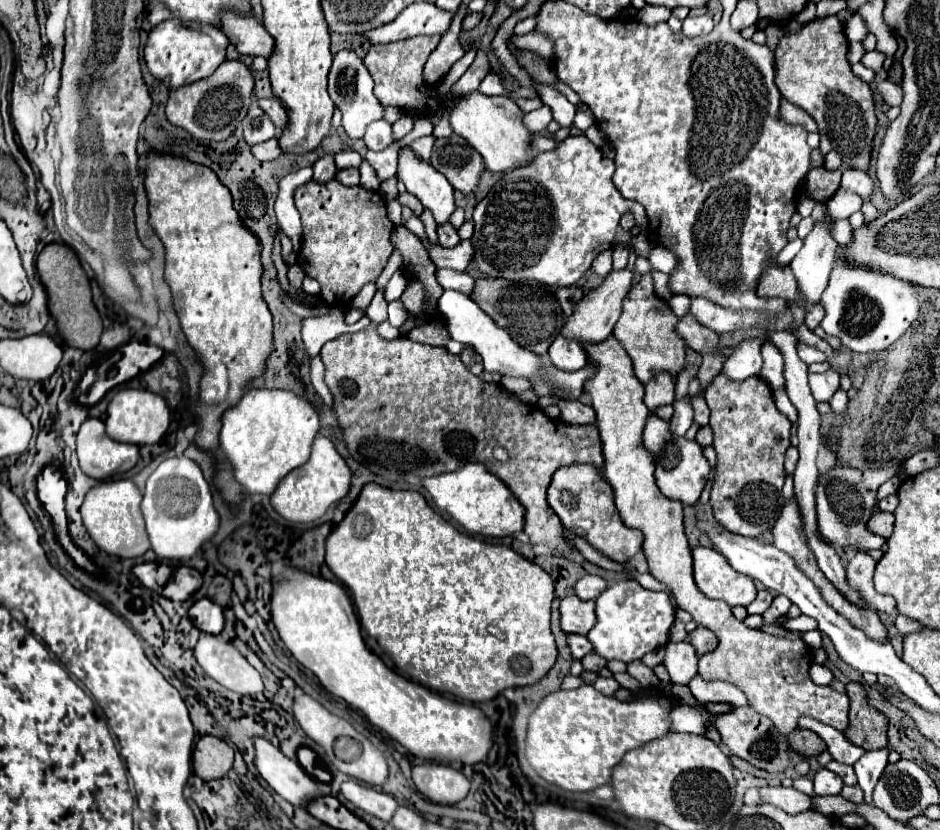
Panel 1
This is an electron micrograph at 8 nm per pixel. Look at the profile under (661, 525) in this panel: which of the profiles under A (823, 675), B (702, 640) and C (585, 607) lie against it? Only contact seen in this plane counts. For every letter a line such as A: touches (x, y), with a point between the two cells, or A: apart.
A: touches (813, 680)
B: touches (714, 634)
C: apart

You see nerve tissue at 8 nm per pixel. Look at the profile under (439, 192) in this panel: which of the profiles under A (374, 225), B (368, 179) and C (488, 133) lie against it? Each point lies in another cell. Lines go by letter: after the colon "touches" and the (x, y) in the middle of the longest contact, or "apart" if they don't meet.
A: apart
B: apart
C: apart

